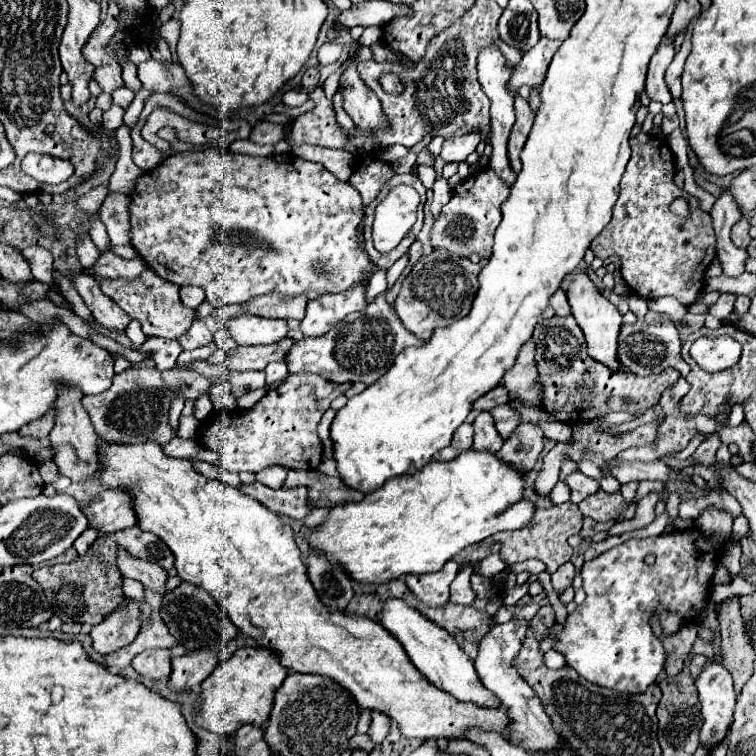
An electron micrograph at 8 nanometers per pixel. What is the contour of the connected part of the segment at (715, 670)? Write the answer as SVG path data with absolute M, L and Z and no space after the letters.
M713 657L707 659L701 675L697 677L699 701L701 701L701 743L709 749L723 739L727 727L733 721L733 707L735 707L735 691L731 673L717 663Z

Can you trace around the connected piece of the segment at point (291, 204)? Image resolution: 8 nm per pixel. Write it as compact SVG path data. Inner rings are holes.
M215 149L205 151L185 151L179 153L165 163L157 165L155 169L143 173L137 179L135 191L131 193L131 225L133 235L131 243L135 251L141 255L141 259L163 279L175 283L175 285L197 285L203 287L207 293L207 301L215 307L231 305L231 303L245 303L251 297L265 295L265 293L279 293L281 297L295 297L305 295L307 299L317 299L325 293L339 293L345 291L357 283L361 283L369 273L373 273L373 263L369 261L367 253L361 249L361 243L357 239L357 225L363 217L363 201L355 187L351 187L345 181L339 181L333 173L329 173L321 163L299 159L291 153L283 155L269 155L269 157L251 157L251 155L237 155L237 153L219 153Z

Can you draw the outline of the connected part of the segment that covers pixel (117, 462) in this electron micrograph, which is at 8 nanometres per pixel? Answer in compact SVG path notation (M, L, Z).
M99 443L101 481L107 487L125 485L135 499L135 513L139 527L161 537L175 555L175 569L183 581L207 589L227 611L229 619L247 637L253 637L261 647L279 653L281 665L297 673L325 675L341 683L357 701L361 709L379 711L397 721L401 735L415 739L465 739L467 731L477 727L481 731L505 733L509 727L505 707L477 707L475 703L461 703L433 683L411 663L403 645L377 621L345 611L329 611L313 585L309 583L301 553L295 545L293 531L287 523L273 515L263 503L243 495L235 487L219 479L199 475L187 459L173 459L161 451L157 443L115 445Z

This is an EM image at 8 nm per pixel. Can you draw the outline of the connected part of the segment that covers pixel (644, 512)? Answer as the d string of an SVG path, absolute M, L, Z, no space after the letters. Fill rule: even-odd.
M649 493L647 497L643 497L643 499L637 503L635 517L633 517L633 519L627 519L627 521L617 521L617 523L609 529L609 535L621 535L621 533L627 533L627 531L635 531L635 529L647 527L647 525L655 519L655 503L657 503L657 501L659 501L657 493Z

